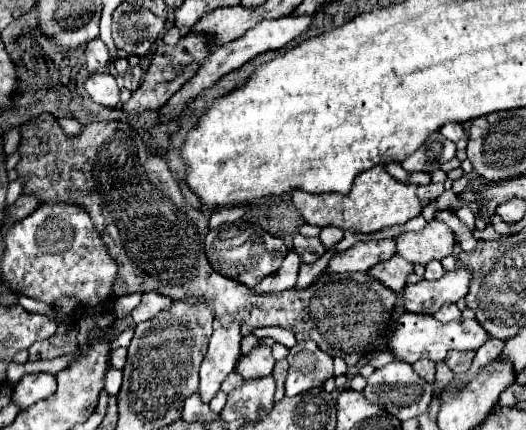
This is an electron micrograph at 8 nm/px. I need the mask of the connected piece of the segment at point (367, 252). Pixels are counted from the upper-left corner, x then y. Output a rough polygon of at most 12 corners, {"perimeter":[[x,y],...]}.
{"perimeter":[[395,238],[357,242],[331,258],[331,272],[367,272],[395,254]]}

